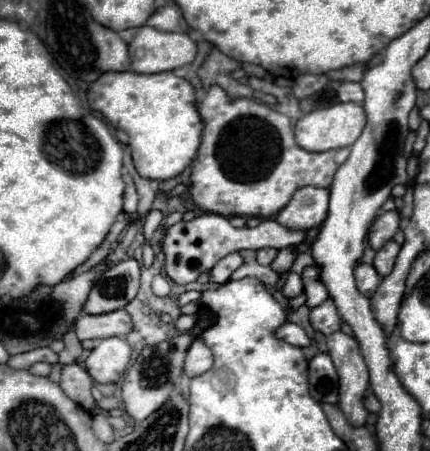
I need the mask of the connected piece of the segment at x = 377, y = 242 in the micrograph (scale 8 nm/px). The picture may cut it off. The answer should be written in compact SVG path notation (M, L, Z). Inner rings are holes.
M385 211L385 213L381 213L375 219L375 223L371 225L371 231L369 231L369 243L371 243L371 247L375 251L381 249L387 241L393 239L395 231L399 229L399 225L401 225L399 211Z

